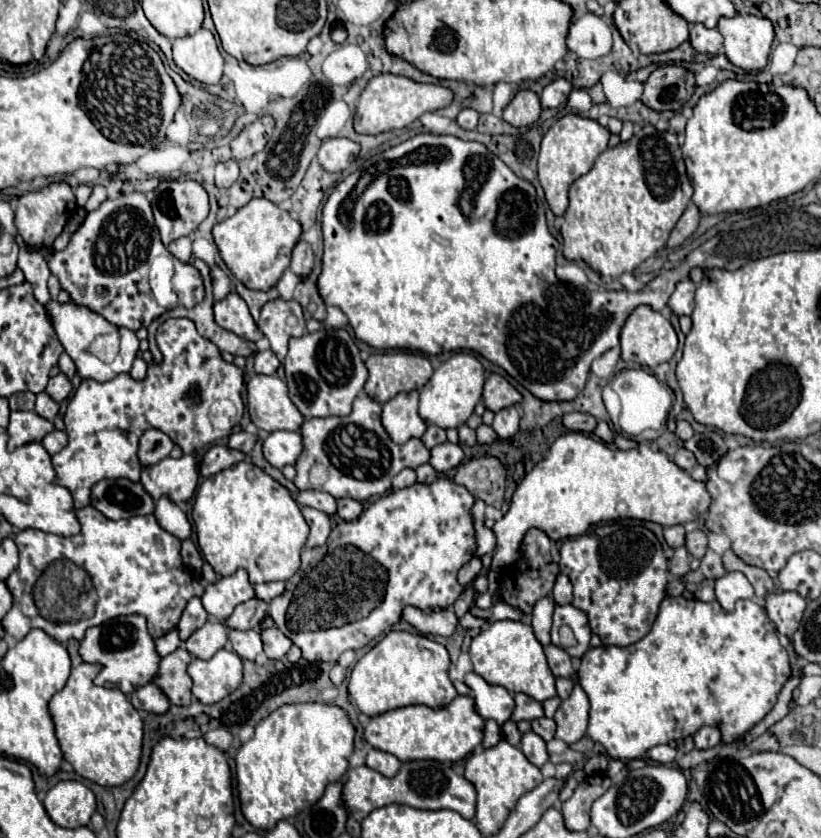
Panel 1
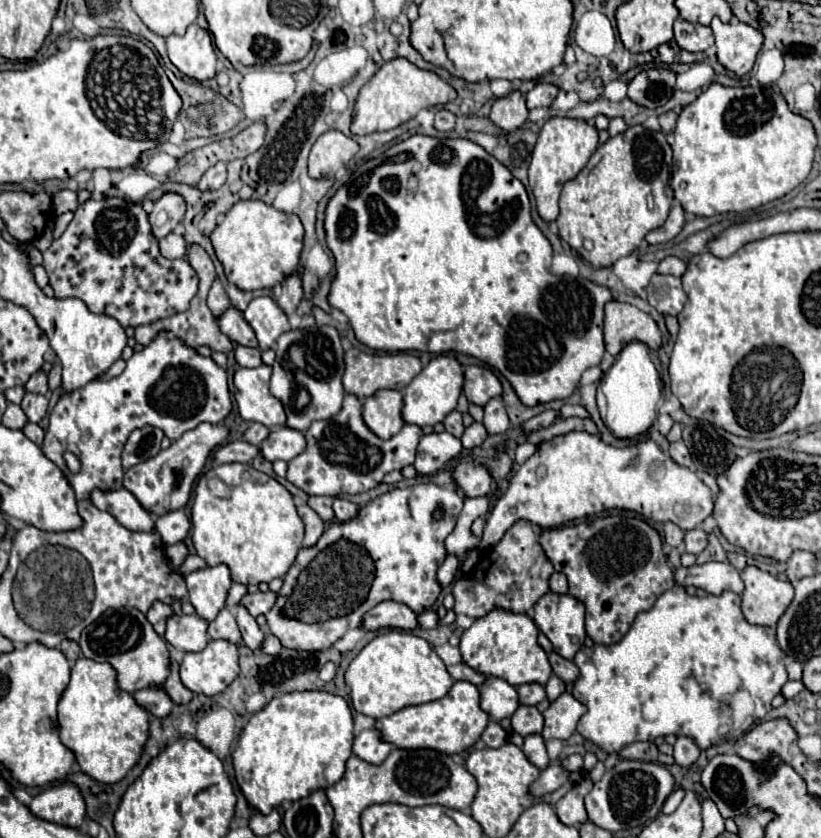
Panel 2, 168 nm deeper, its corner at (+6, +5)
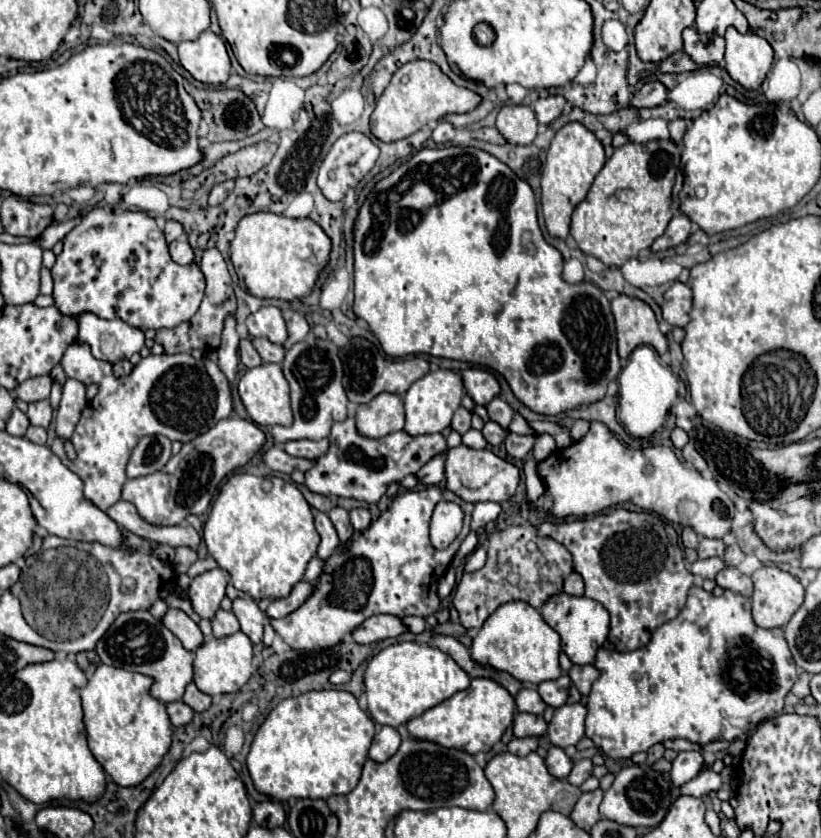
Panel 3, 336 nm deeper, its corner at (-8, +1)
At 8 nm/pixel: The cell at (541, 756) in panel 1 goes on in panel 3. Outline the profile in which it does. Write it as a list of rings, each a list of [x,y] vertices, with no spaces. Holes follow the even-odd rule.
[[[551,746],[547,750],[547,756],[545,756],[545,764],[549,768],[549,772],[555,776],[555,778],[565,778],[569,772],[571,772],[571,758],[567,758],[567,754],[563,752],[563,748],[557,748],[557,746]]]

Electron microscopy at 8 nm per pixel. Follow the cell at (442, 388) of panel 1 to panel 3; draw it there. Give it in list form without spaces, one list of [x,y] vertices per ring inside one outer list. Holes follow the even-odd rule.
[[[437,370],[437,372],[429,372],[427,376],[419,378],[403,396],[405,400],[405,430],[409,434],[435,434],[435,432],[443,432],[449,424],[451,418],[455,414],[455,410],[461,406],[461,398],[463,398],[463,380],[459,374],[451,372],[451,370]]]

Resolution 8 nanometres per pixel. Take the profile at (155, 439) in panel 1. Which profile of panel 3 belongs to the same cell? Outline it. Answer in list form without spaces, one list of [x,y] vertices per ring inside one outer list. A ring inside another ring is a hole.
[[[145,436],[133,448],[127,464],[127,478],[139,478],[161,470],[171,458],[171,440],[165,436]]]

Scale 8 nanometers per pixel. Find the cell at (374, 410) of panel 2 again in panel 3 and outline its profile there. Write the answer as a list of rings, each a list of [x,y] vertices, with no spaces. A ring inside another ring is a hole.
[[[379,394],[369,404],[361,404],[355,412],[357,430],[367,438],[383,438],[405,426],[405,404],[397,394]]]

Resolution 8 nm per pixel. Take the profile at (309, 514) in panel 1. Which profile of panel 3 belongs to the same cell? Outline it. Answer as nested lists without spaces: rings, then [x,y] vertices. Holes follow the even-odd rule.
[[[315,512],[315,528],[317,528],[319,536],[321,536],[321,544],[319,544],[317,556],[321,560],[325,560],[339,546],[339,536],[337,536],[337,532],[335,532],[335,528],[333,528],[333,524],[331,524],[331,520],[329,520],[329,516],[325,512]]]

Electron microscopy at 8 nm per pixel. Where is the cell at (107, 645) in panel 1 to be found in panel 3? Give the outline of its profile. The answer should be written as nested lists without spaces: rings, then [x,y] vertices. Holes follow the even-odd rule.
[[[147,610],[127,612],[117,616],[107,634],[97,642],[95,652],[99,654],[103,664],[125,668],[129,672],[139,672],[153,678],[151,696],[159,702],[175,702],[181,700],[185,686],[193,680],[193,656],[183,648],[179,638],[175,638],[161,620],[153,618]]]

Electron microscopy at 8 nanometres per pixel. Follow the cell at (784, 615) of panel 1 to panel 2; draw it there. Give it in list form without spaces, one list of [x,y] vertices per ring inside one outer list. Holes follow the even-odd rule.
[[[757,566],[741,570],[745,590],[741,594],[741,610],[749,624],[763,624],[775,628],[781,614],[793,600],[793,586]]]

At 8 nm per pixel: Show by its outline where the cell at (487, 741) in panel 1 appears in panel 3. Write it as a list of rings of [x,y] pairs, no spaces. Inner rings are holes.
[[[513,738],[507,748],[511,754],[517,754],[517,756],[527,756],[529,752],[537,750],[539,746],[539,738]]]

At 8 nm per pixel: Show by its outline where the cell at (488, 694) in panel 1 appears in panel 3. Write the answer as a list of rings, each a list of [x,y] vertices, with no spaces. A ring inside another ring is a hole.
[[[523,686],[515,694],[515,708],[517,712],[529,712],[529,714],[543,714],[545,702],[539,698],[539,692],[533,686]]]

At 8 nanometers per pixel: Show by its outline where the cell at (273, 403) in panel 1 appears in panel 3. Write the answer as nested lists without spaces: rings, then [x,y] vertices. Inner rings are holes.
[[[263,364],[257,368],[249,368],[239,380],[239,396],[247,408],[251,420],[259,426],[291,426],[291,402],[289,402],[289,384],[281,372],[279,364]]]

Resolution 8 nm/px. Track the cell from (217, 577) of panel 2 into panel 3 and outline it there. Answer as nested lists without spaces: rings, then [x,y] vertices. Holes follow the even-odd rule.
[[[215,568],[199,574],[189,586],[189,598],[195,612],[201,618],[213,618],[221,608],[221,600],[225,598],[225,588],[229,584],[229,574],[223,568]]]

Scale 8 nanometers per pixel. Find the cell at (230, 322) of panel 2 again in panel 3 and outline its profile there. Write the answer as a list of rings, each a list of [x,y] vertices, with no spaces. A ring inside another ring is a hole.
[[[251,338],[255,350],[261,354],[263,362],[281,362],[285,356],[283,346],[277,346],[273,342],[269,342],[267,338]]]

